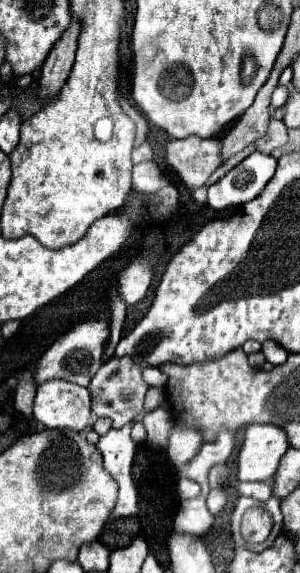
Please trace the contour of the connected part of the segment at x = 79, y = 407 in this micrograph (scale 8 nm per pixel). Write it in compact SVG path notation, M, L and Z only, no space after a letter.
M49 380L37 388L35 396L35 406L33 406L33 416L45 424L49 430L75 430L81 432L87 428L89 418L91 418L91 396L89 390L83 386L75 386L65 380Z

